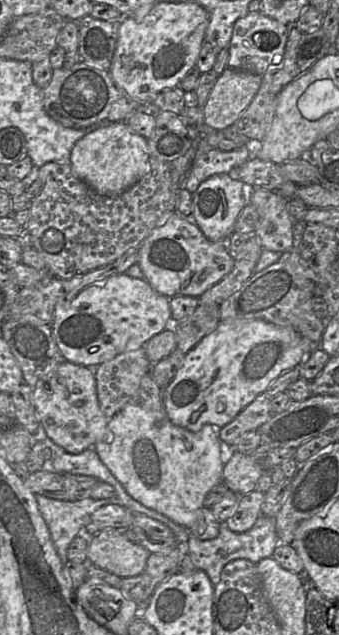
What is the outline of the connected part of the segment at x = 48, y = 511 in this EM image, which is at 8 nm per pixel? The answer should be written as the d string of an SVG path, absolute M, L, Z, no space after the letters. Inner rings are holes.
M36 494L39 511L49 529L51 539L58 556L67 562L67 552L73 539L85 533L85 526L90 516L100 507L107 504L122 505L117 497L93 499L86 497L78 500L58 500L42 494Z

